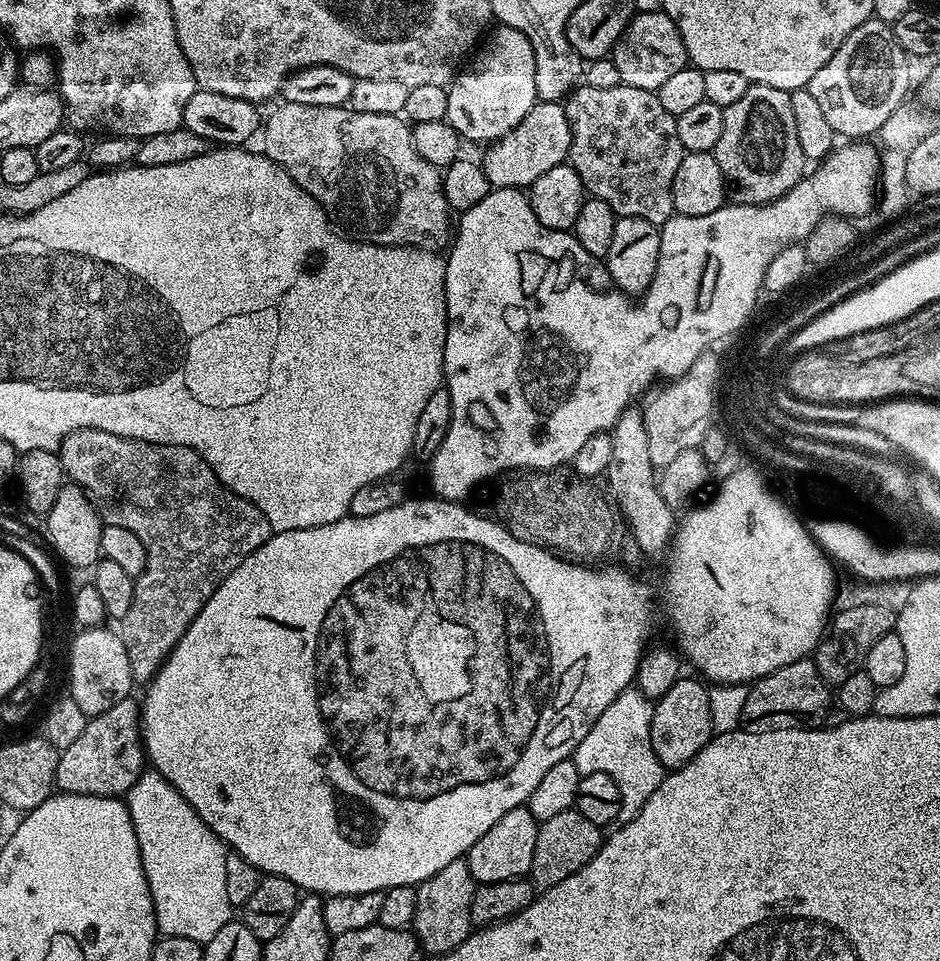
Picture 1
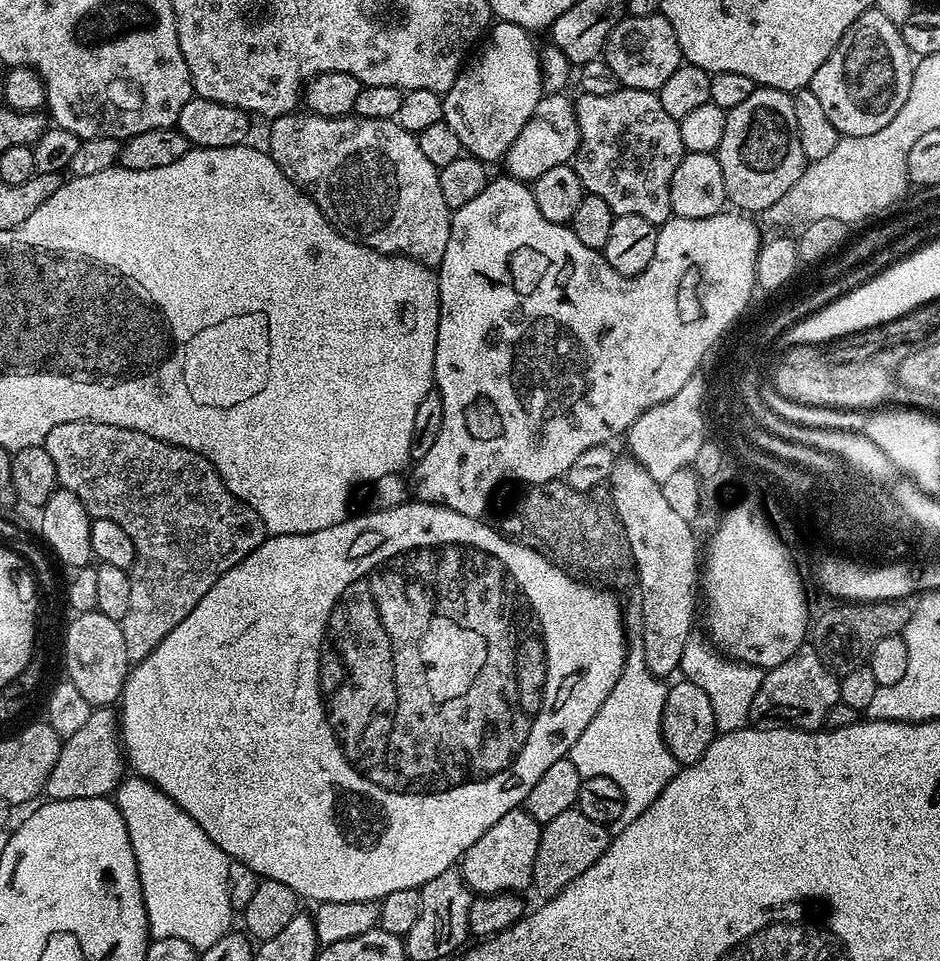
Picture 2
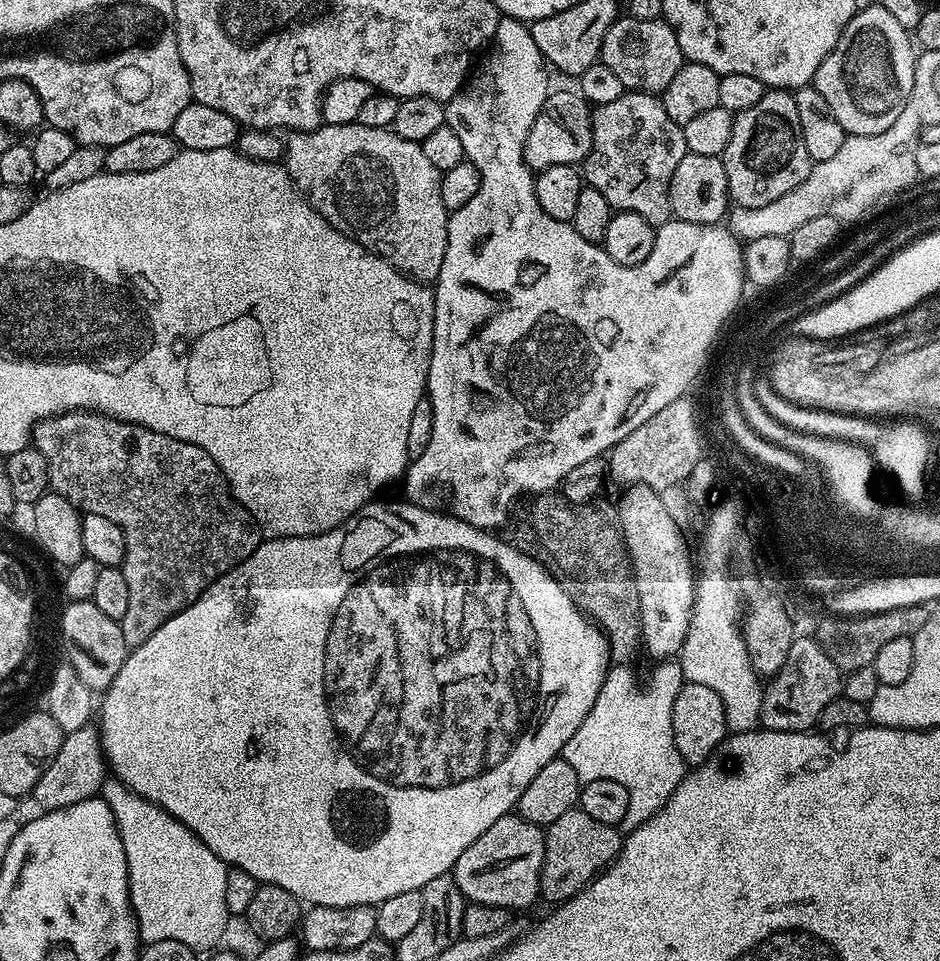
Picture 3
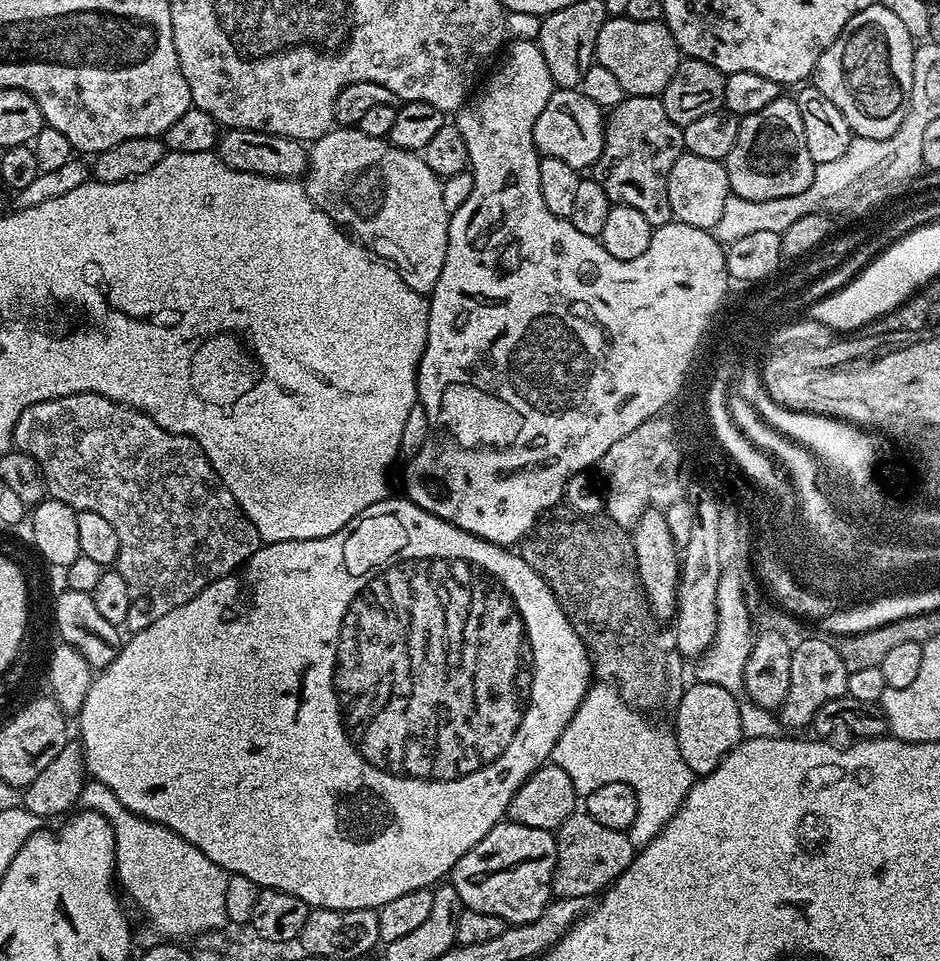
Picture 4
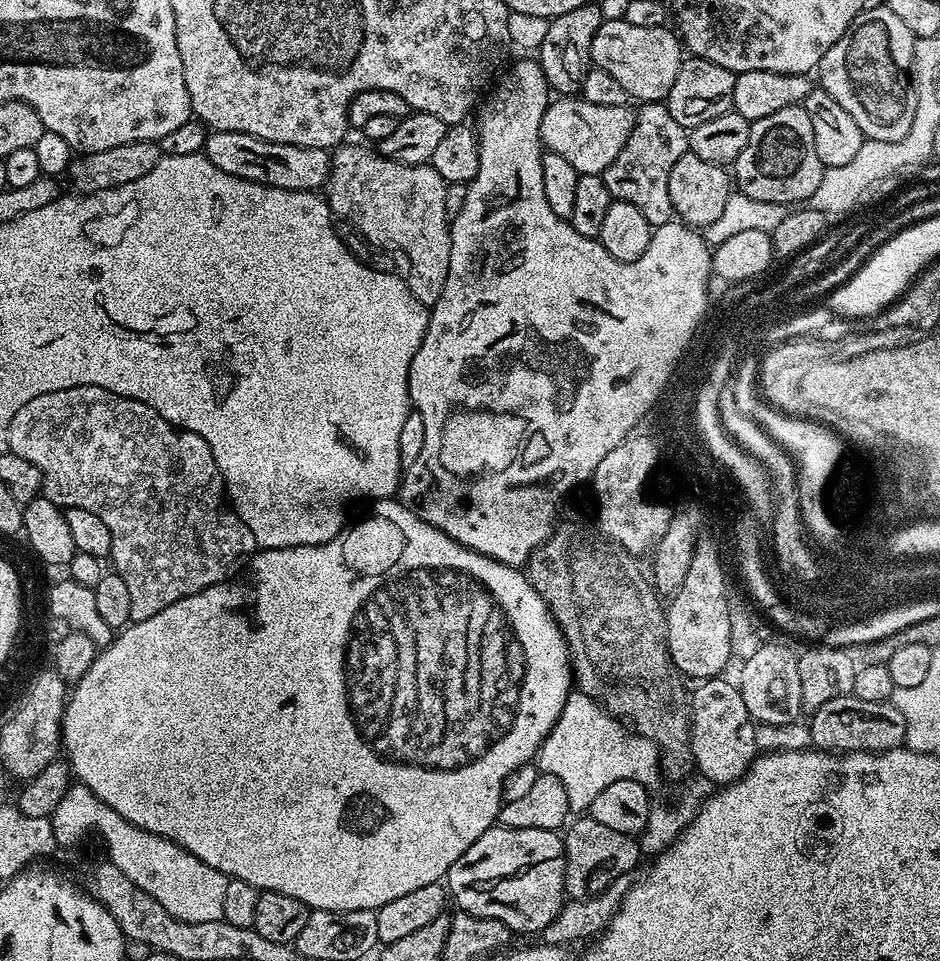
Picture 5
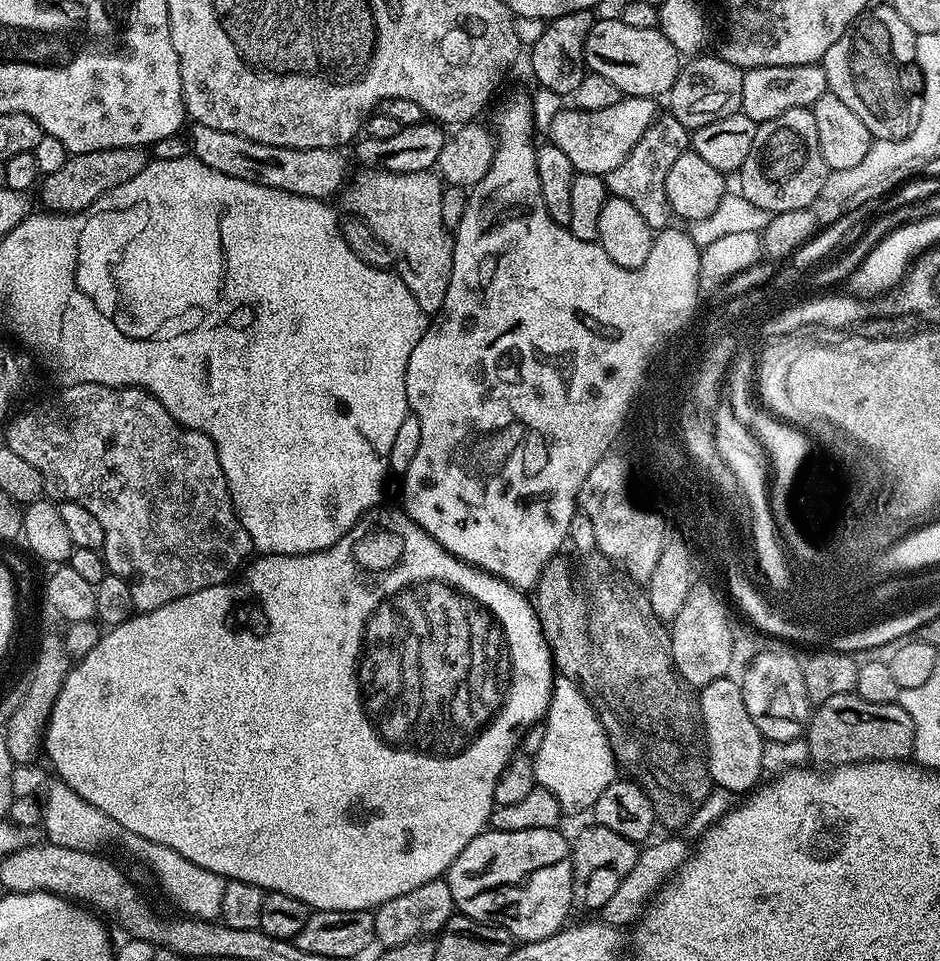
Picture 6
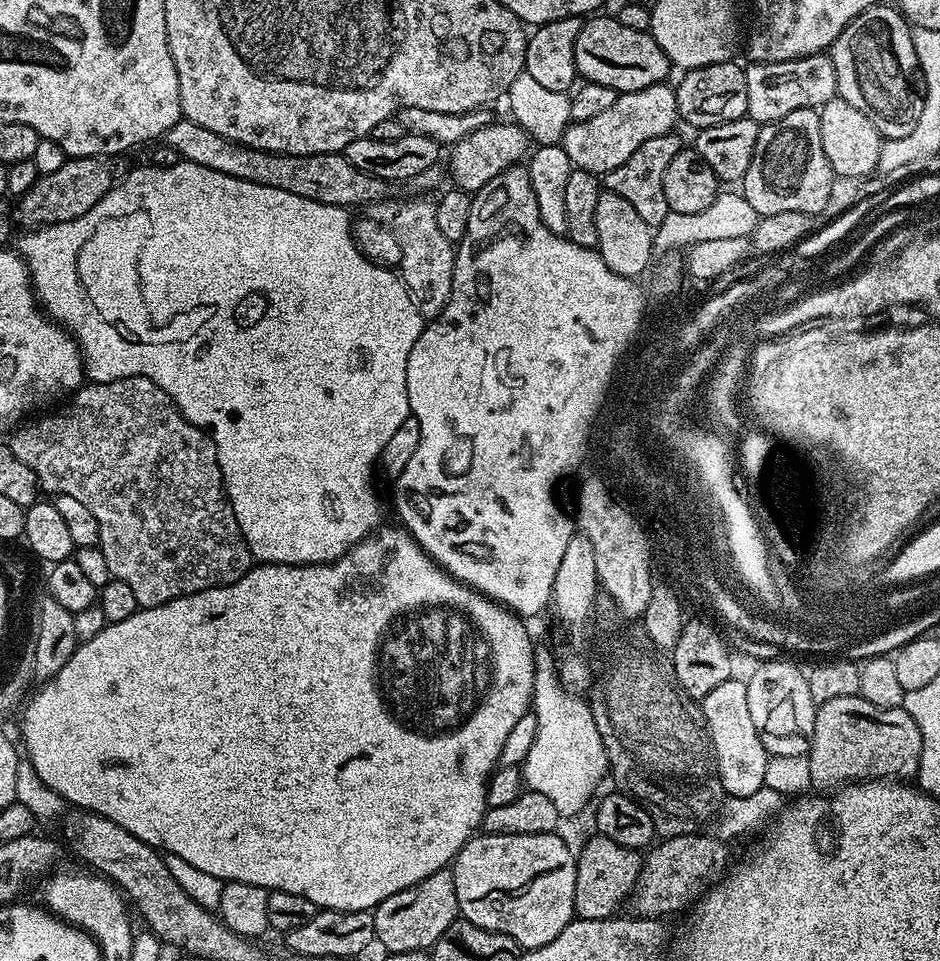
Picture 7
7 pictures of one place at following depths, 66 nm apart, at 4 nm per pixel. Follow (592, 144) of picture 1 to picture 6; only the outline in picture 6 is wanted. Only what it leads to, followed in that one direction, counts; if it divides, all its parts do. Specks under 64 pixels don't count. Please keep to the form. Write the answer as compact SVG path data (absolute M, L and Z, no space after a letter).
M670 114L657 115L653 122L638 138L638 146L626 154L622 166L610 170L606 177L608 191L618 198L626 198L638 214L642 214L642 219L653 228L653 230L663 230L673 223L674 217L672 207L666 198L666 174L670 174L670 166L674 166L674 161L678 159L678 154L689 151L690 132Z

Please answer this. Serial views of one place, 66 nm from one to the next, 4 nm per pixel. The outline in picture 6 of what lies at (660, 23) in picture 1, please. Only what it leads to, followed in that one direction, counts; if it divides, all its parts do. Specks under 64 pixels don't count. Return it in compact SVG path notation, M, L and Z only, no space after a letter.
M597 19L586 38L584 66L588 72L602 74L602 78L614 82L624 96L660 98L674 86L682 67L682 55L659 27L638 30L621 20Z

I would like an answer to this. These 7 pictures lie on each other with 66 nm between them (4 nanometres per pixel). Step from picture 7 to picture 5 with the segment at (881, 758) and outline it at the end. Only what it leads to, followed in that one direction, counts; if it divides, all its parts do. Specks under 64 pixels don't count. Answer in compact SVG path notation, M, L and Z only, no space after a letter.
M839 696L824 702L808 720L812 745L819 751L884 752L901 747L905 738L905 718L889 703L865 702L857 696Z

